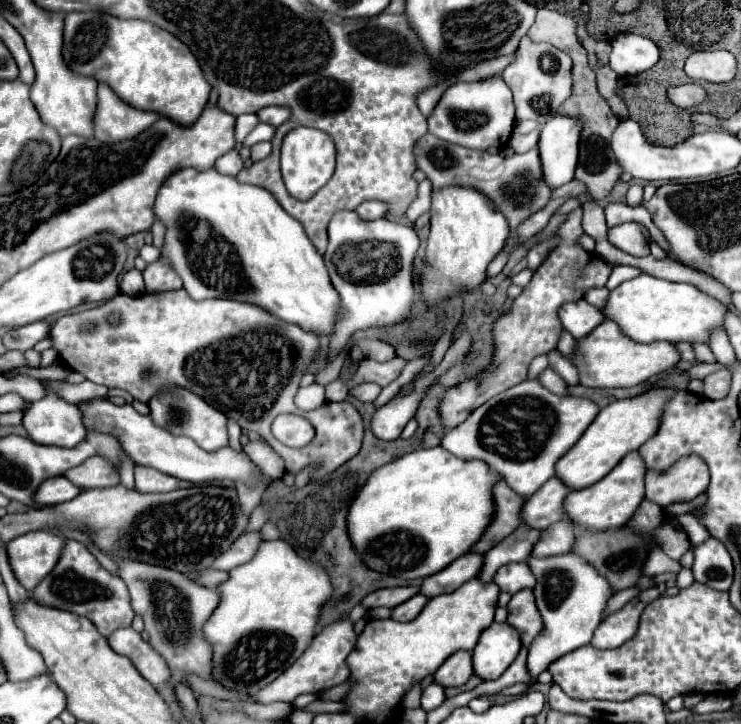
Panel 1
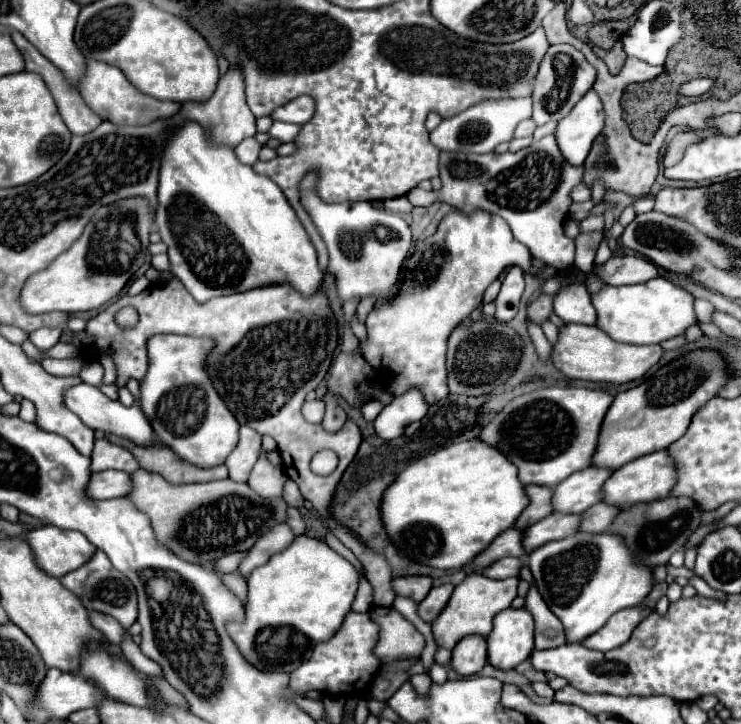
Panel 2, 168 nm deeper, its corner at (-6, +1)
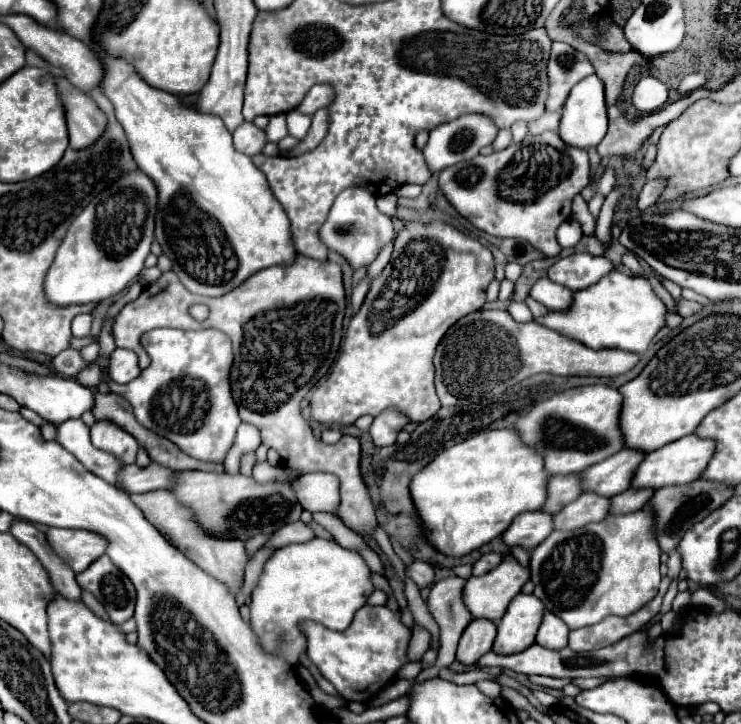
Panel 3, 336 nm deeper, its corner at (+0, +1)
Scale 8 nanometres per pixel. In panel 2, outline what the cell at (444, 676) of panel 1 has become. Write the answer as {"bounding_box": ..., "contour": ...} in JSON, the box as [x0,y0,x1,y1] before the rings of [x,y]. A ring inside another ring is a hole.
{"bounding_box":[452,635,486,675],"contour":[[[466,635],[452,649],[452,669],[458,675],[476,675],[486,665],[486,637],[484,635]]]}

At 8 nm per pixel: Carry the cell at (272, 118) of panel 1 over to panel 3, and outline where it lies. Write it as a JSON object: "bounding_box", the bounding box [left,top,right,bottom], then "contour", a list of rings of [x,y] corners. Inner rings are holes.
{"bounding_box":[296,85,332,117],"contour":[[[314,85],[306,97],[302,99],[302,103],[296,107],[296,111],[300,111],[302,115],[312,117],[318,109],[330,105],[332,101],[332,89],[328,89],[328,85]]]}

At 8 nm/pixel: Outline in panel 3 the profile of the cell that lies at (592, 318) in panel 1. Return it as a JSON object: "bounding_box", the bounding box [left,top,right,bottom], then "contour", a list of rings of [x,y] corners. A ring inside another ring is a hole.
{"bounding_box":[530,279,574,311],"contour":[[[540,279],[534,283],[530,297],[534,297],[538,303],[546,305],[550,311],[568,311],[574,299],[574,291],[566,289],[564,285],[556,285],[548,279]]]}

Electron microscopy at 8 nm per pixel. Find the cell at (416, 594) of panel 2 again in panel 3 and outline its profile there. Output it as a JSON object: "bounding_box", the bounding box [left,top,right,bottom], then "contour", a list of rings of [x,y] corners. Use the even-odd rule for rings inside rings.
{"bounding_box":[406,561,434,589],"contour":[[[414,561],[414,563],[410,563],[410,565],[406,567],[406,575],[408,575],[420,589],[424,589],[424,587],[428,587],[428,585],[434,583],[434,569],[432,569],[432,565],[428,565],[428,563],[424,563],[424,561]]]}

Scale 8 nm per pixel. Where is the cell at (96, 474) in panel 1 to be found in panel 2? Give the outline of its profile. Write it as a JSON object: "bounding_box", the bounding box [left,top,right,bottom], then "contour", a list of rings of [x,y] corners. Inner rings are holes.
{"bounding_box":[92,437,138,473],"contour":[[[106,437],[96,439],[94,453],[92,453],[92,471],[106,471],[106,469],[118,469],[126,473],[134,473],[138,469],[138,461],[134,461],[134,455],[124,449],[122,445],[110,443]]]}

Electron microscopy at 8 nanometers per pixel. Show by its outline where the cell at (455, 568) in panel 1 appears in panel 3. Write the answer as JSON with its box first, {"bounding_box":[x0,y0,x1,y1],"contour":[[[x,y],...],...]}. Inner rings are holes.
{"bounding_box":[502,511,552,551],"contour":[[[528,511],[512,521],[512,525],[502,533],[502,541],[508,547],[522,547],[526,551],[532,551],[550,533],[552,533],[552,515]]]}

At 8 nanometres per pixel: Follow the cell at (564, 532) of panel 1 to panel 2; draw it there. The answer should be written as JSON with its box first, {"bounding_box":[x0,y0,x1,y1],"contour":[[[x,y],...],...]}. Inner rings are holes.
{"bounding_box":[580,503,620,533],"contour":[[[596,503],[590,509],[586,509],[584,521],[580,531],[590,531],[590,533],[604,533],[608,529],[608,525],[612,525],[614,517],[620,513],[620,509],[616,505],[606,505],[606,503]]]}

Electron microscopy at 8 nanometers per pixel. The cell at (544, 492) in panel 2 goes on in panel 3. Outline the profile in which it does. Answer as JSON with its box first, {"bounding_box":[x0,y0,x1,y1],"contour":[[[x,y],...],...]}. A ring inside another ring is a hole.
{"bounding_box":[540,475,582,513],"contour":[[[568,475],[568,477],[550,477],[548,479],[548,497],[544,501],[544,505],[540,507],[540,511],[546,513],[558,513],[564,505],[568,505],[568,501],[574,501],[576,497],[580,497],[582,489],[580,489],[580,475]]]}

